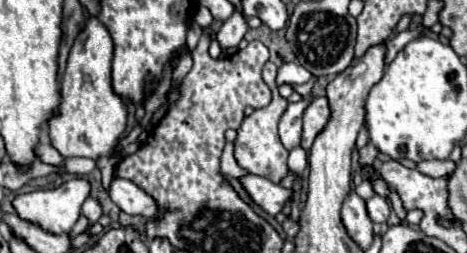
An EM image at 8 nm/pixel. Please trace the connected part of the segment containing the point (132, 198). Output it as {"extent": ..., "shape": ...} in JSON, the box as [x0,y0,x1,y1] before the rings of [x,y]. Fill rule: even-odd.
{"extent":[109,177,159,217],"shape":[[[113,177],[109,185],[109,197],[111,201],[125,213],[129,215],[141,215],[141,217],[153,217],[159,213],[155,201],[141,191],[135,183],[127,179]]]}

